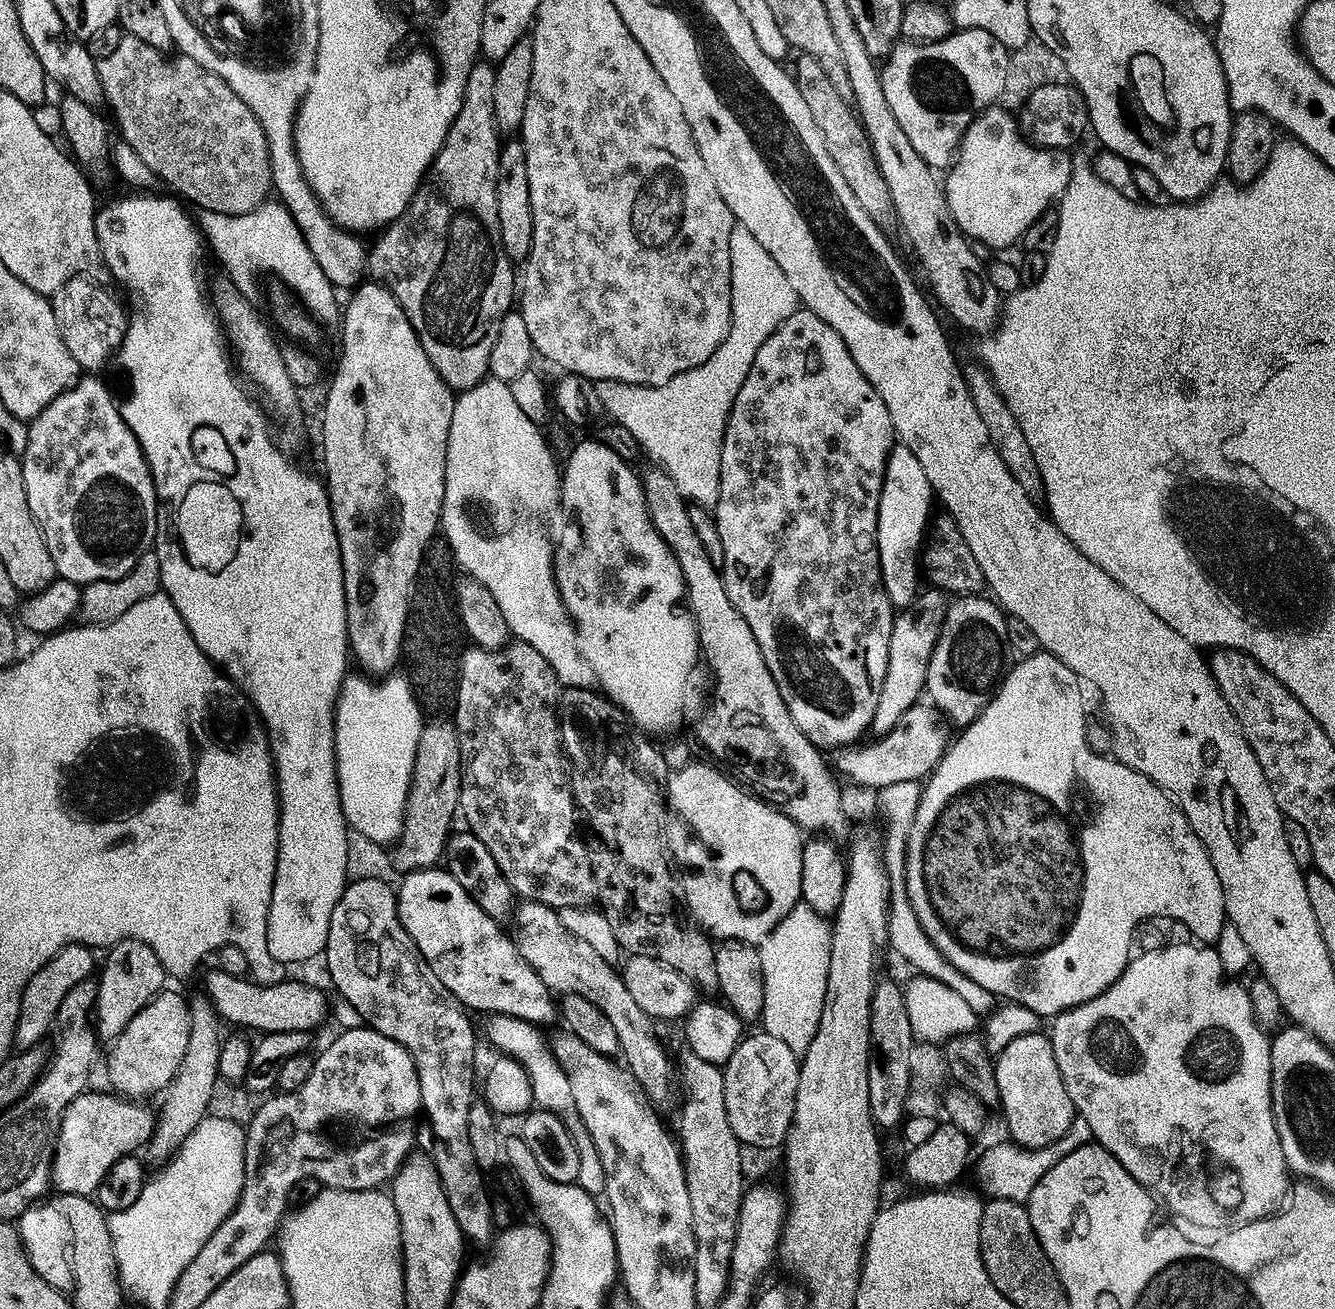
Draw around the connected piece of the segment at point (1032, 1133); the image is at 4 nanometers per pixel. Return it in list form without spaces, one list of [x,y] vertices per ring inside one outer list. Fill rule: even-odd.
[[[1043,1031],[1014,1038],[998,1053],[994,1063],[1008,1135],[1020,1143],[1021,1149],[1037,1150],[1047,1144],[1048,1147],[1055,1145],[1057,1140],[1073,1131],[1072,1119],[1075,1121],[1078,1113],[1070,1094],[1066,1094],[1066,1082],[1062,1082],[1062,1074],[1054,1058],[1054,1046]]]

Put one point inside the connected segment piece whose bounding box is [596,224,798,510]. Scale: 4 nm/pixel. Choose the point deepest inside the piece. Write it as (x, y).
(681, 423)

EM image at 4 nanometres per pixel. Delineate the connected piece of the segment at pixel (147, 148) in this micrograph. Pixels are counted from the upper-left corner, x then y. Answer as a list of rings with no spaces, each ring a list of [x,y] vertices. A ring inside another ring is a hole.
[[[125,34],[122,42],[118,42],[118,47],[107,58],[96,61],[96,73],[104,91],[104,100],[106,104],[112,107],[113,114],[120,119],[120,128],[124,131],[122,140],[141,156],[142,161],[148,164],[150,170],[156,173],[161,181],[164,182],[165,180],[173,188],[173,190],[171,189],[173,193],[181,192],[190,203],[197,204],[198,207],[205,208],[206,211],[212,212],[211,214],[215,214],[216,216],[241,216],[244,213],[254,211],[254,209],[260,207],[261,204],[269,199],[270,193],[273,191],[268,139],[258,122],[258,118],[252,113],[242,97],[221,76],[216,76],[213,72],[208,71],[207,68],[194,67],[192,61],[187,58],[167,60],[164,56],[167,55],[161,49]]]

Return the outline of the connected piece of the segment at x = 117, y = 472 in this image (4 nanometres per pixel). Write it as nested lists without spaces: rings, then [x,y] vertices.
[[[81,375],[75,384],[68,387],[62,394],[58,394],[58,398],[54,398],[38,415],[32,417],[28,424],[28,441],[20,460],[22,482],[26,486],[26,502],[46,542],[46,550],[50,550],[50,558],[56,567],[57,577],[81,586],[99,580],[122,578],[137,564],[142,554],[149,551],[156,543],[156,483],[152,481],[152,472],[148,469],[148,463],[144,461],[144,451],[140,449],[140,443],[134,438],[130,426],[126,426],[117,401],[112,401],[107,386],[96,376],[99,375]]]

